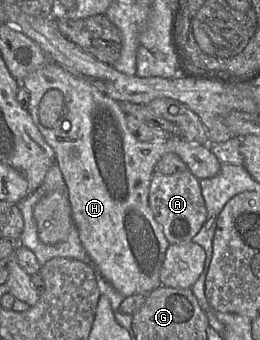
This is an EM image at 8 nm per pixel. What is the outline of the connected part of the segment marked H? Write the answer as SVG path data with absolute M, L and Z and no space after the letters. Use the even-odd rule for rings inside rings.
M49 62L29 74L20 85L29 93L28 111L34 125L54 151L55 162L67 187L72 219L86 253L101 275L124 297L135 294L147 296L161 286L160 270L169 246L163 229L155 220L149 206L149 188L155 165L164 154L174 153L186 164L188 170L201 180L216 176L220 171L221 162L210 151L210 144L190 143L184 138L173 136L167 140L138 140L128 129L127 115L120 108L119 102L75 77L55 62ZM50 89L57 89L63 93L64 107L54 127L46 128L40 123L38 110L43 95ZM64 121L71 123L68 131L62 129Z

